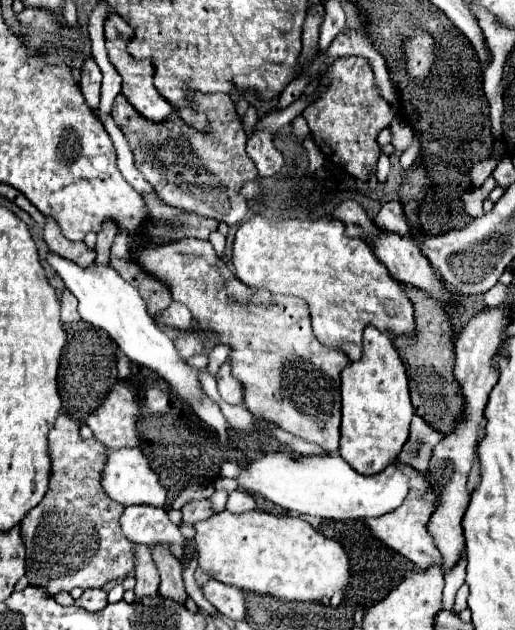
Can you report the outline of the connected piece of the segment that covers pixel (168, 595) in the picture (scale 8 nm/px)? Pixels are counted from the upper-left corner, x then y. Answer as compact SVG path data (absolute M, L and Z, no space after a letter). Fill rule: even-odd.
M156 542L160 546L152 548L152 558L154 558L154 564L158 566L158 572L160 572L160 594L164 600L174 600L176 604L186 604L186 590L184 590L184 582L182 582L182 564L180 564L180 556L184 556L184 549L176 544L168 544L168 542ZM162 546L168 546L170 552L174 554L168 554Z

